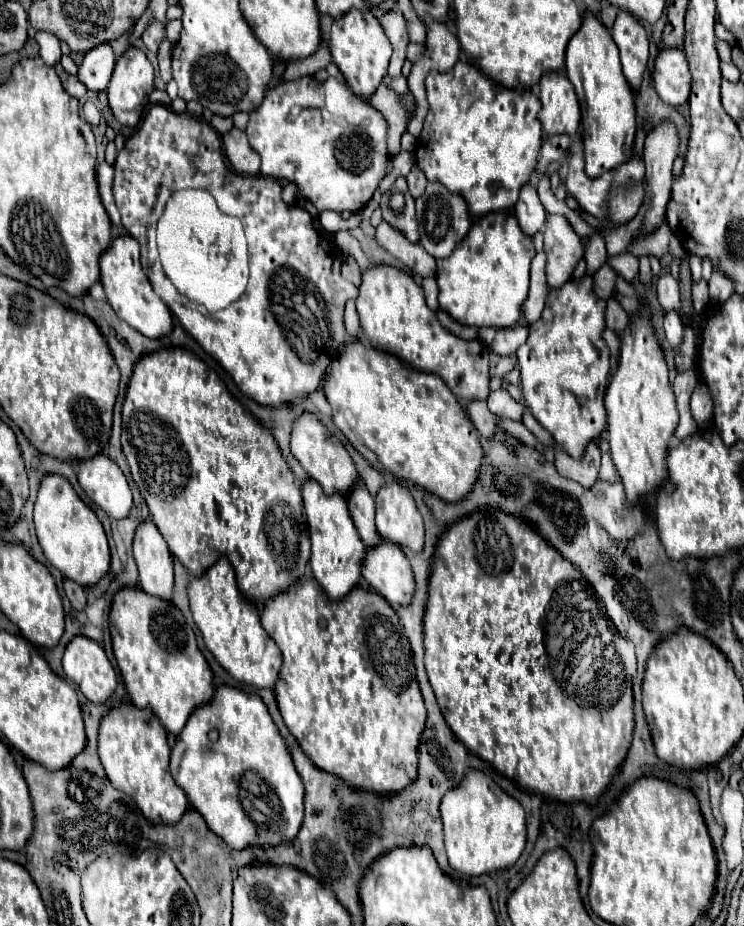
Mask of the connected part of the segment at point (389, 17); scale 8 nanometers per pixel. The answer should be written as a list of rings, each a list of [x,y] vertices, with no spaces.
[[[398,7],[392,9],[392,13],[384,13],[380,17],[380,23],[392,43],[392,59],[390,59],[390,67],[388,67],[388,77],[398,77],[402,71],[402,65],[406,61],[406,49],[408,49],[408,27],[406,27],[406,19],[402,15],[402,11]]]

